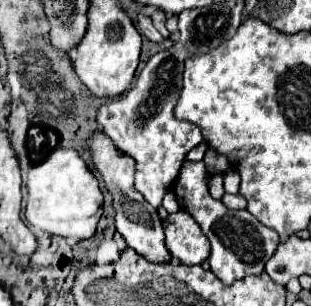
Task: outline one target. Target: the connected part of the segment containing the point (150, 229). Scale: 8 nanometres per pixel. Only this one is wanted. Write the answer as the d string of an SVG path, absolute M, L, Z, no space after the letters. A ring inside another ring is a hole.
M100 130L88 140L90 142L90 152L96 164L96 170L100 172L108 192L114 196L114 208L116 208L116 228L118 232L124 236L126 244L136 250L142 258L146 258L148 262L154 264L170 264L172 262L172 254L166 248L166 236L164 236L164 228L162 228L162 220L156 212L156 208L152 208L134 188L132 188L132 176L134 176L134 164L132 160L128 160L126 156L120 156L120 152L116 152L112 148L112 142L108 140L108 136L104 136Z

